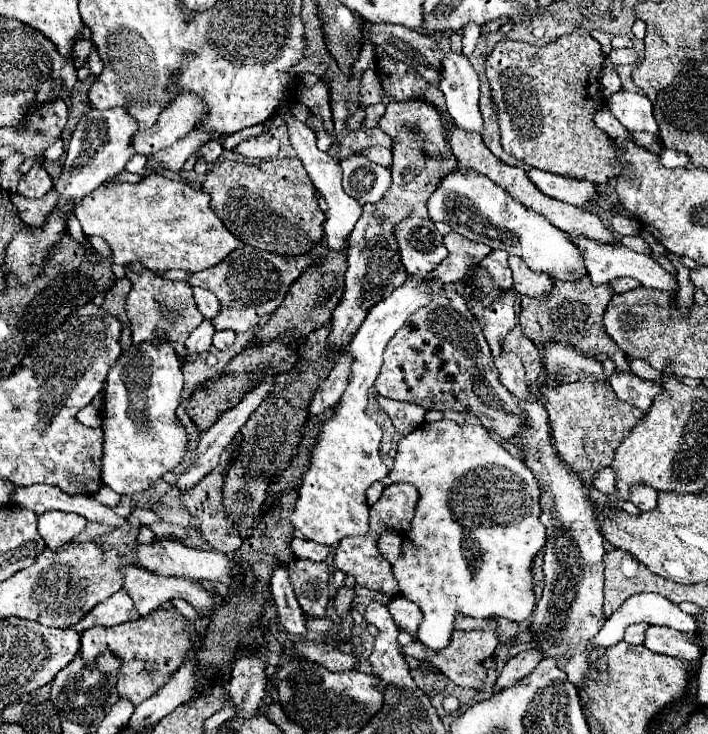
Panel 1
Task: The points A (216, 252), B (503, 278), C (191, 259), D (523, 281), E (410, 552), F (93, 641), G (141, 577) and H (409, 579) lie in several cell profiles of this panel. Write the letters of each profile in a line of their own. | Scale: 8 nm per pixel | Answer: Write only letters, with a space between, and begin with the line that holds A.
A C
B
D
E H
F
G

